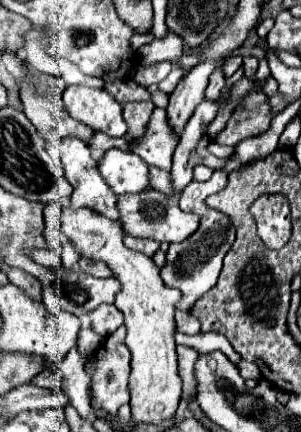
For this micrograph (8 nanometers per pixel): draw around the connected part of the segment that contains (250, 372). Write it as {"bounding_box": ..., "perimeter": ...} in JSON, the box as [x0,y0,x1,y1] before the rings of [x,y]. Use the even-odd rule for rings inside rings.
{"bounding_box":[238,360,262,380],"perimeter":[[[242,360],[238,366],[240,366],[240,374],[242,374],[244,378],[254,378],[254,380],[260,380],[260,378],[262,378],[262,374],[260,374],[260,370],[258,370],[256,364]]]}

